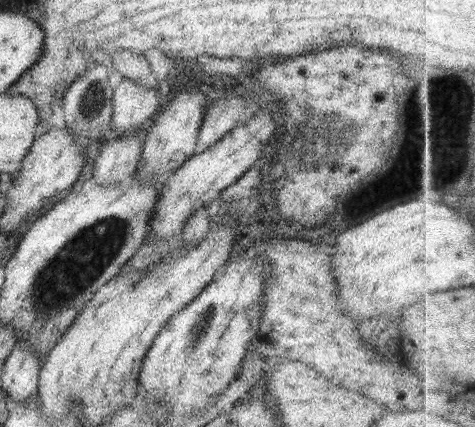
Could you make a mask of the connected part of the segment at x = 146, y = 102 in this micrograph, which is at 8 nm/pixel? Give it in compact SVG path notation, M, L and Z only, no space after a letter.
M124 78L113 90L112 115L113 132L119 137L134 131L146 129L150 118L160 109L160 102L165 100L164 89L143 87L136 80Z

